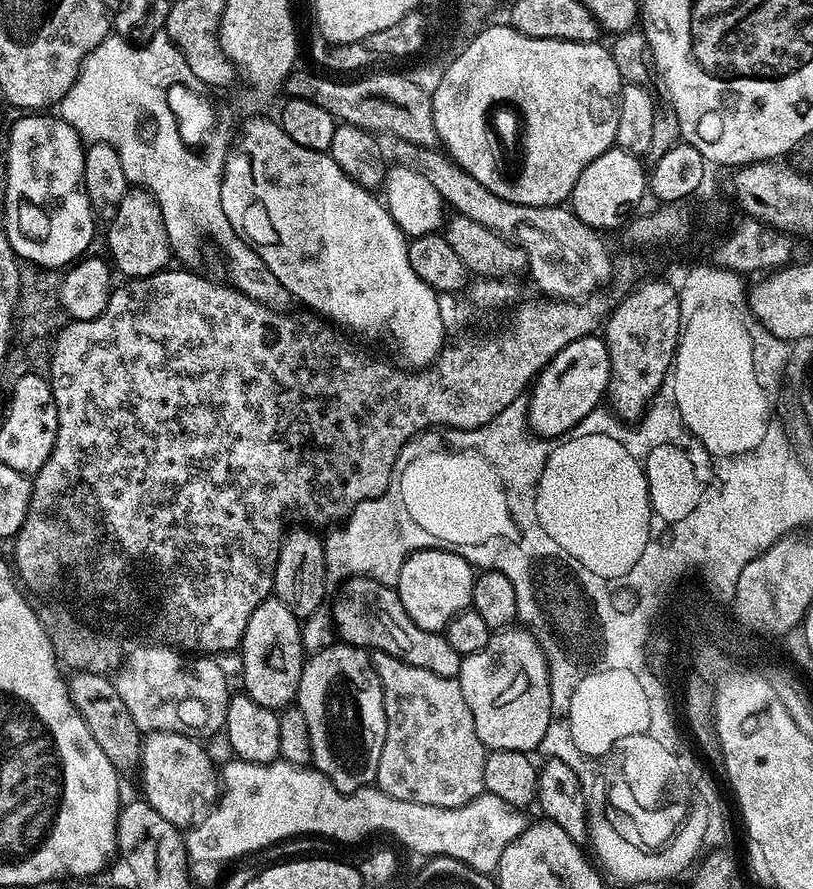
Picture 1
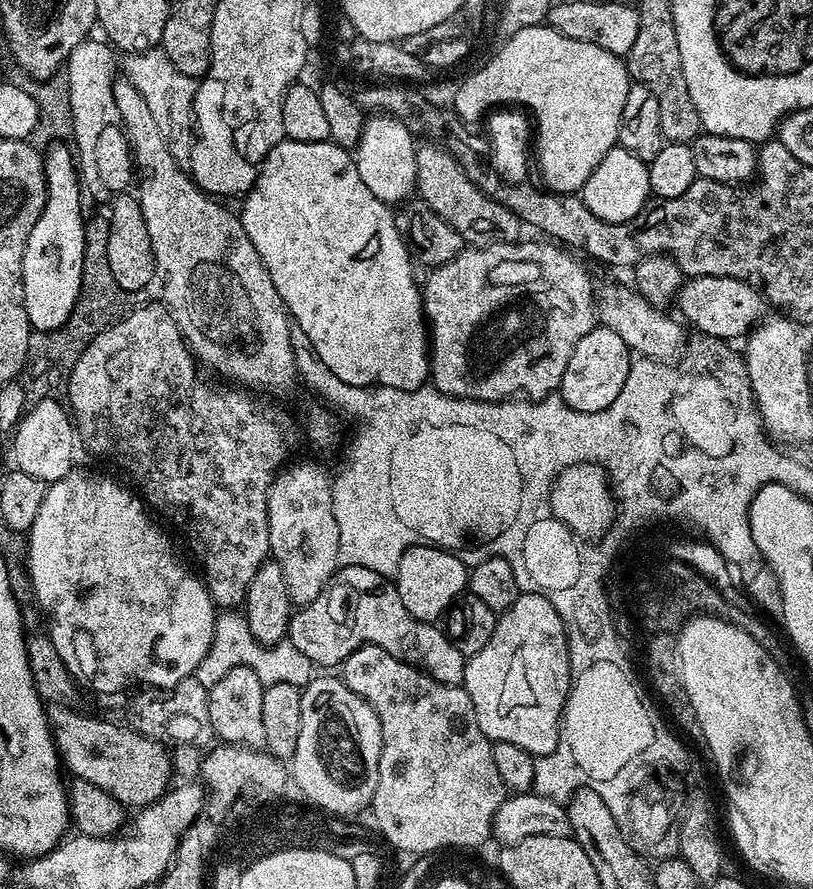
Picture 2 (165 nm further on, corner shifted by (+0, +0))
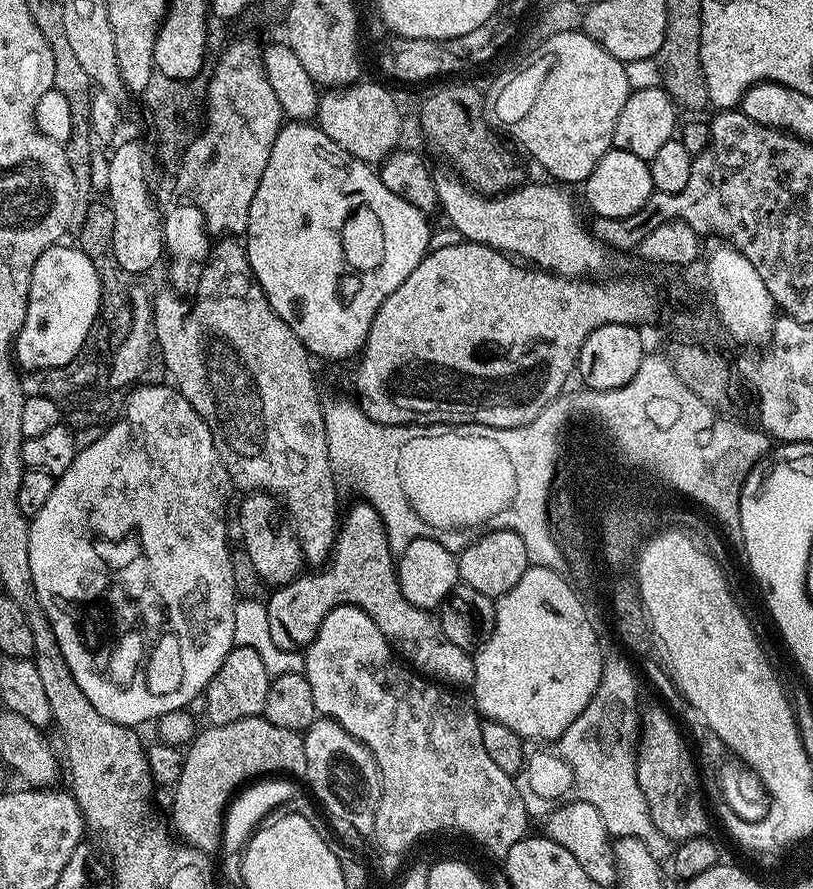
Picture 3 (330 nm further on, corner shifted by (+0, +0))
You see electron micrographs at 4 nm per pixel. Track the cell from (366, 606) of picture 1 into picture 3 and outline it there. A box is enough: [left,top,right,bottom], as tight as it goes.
[266,502,476,690]

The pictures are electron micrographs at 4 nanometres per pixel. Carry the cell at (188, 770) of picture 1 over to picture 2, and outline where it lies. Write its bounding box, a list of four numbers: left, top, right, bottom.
[46,704,173,810]

